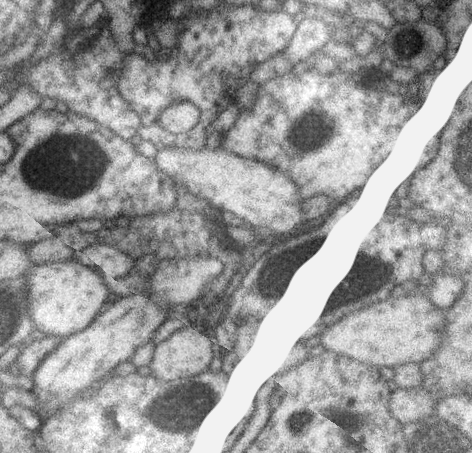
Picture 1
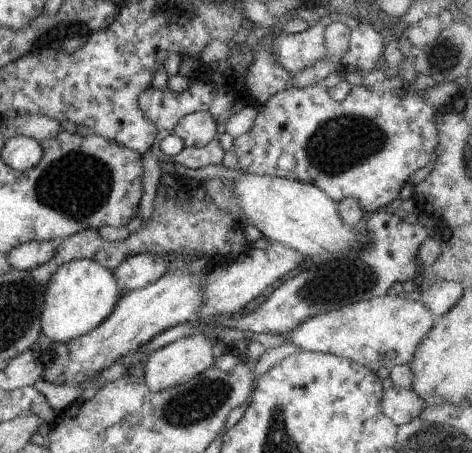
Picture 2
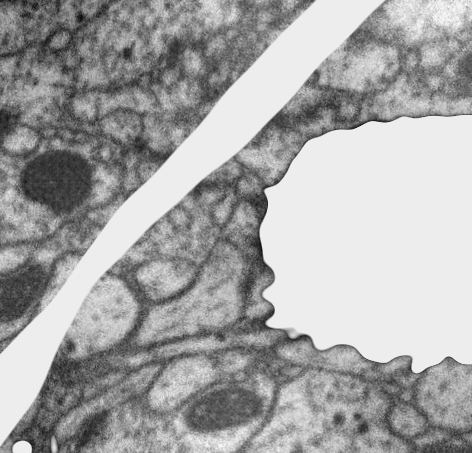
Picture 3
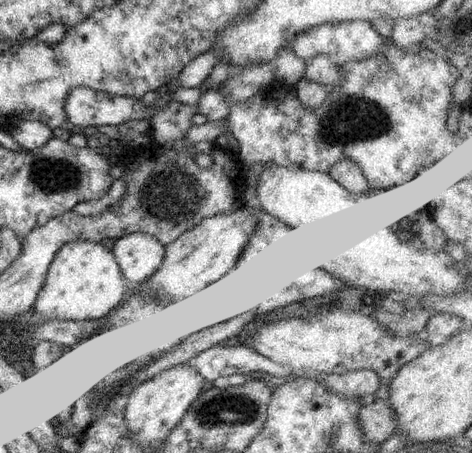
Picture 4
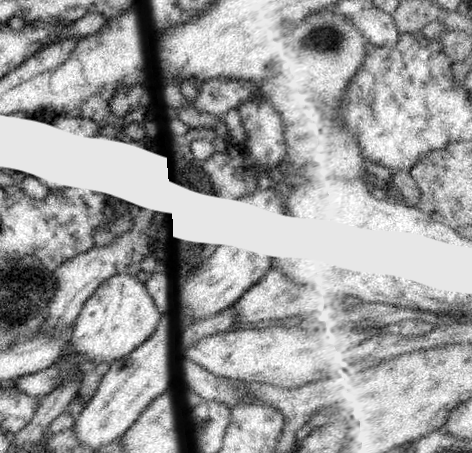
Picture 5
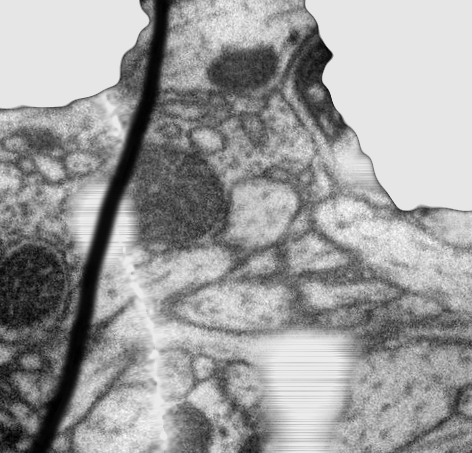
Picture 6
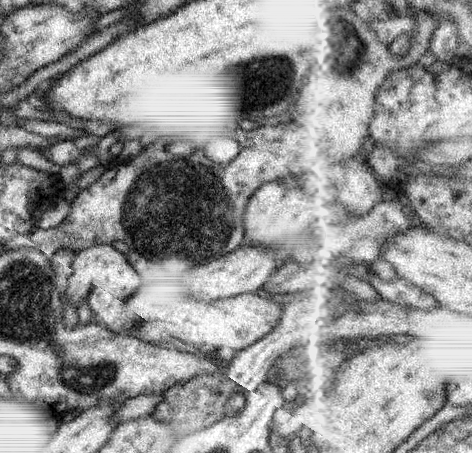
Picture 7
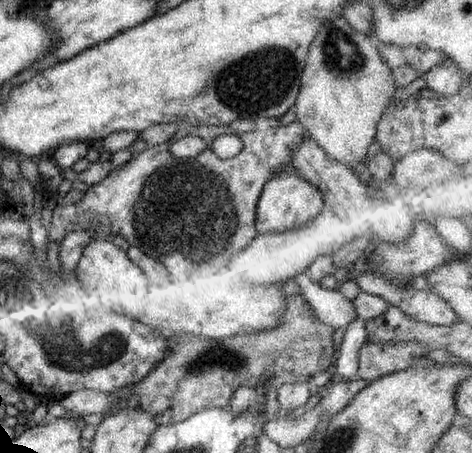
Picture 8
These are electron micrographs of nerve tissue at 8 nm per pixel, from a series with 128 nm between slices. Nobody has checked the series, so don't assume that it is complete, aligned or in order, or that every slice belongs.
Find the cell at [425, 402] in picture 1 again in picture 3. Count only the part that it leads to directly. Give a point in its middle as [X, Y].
[405, 420]

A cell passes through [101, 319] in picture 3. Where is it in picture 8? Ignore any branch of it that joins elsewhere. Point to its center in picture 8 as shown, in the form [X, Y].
[104, 269]

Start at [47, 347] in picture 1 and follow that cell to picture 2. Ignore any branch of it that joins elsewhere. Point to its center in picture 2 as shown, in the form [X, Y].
[22, 372]

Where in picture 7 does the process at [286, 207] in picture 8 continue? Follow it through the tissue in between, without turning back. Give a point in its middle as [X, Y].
[275, 214]

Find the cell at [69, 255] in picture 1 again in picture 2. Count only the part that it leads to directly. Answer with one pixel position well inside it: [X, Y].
[28, 257]

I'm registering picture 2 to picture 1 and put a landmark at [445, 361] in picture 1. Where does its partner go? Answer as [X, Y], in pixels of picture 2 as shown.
[445, 362]

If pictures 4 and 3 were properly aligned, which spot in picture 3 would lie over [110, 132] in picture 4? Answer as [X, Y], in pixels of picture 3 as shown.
[104, 130]

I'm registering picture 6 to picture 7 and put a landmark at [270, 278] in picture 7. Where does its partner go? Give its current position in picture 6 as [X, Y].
[266, 263]

